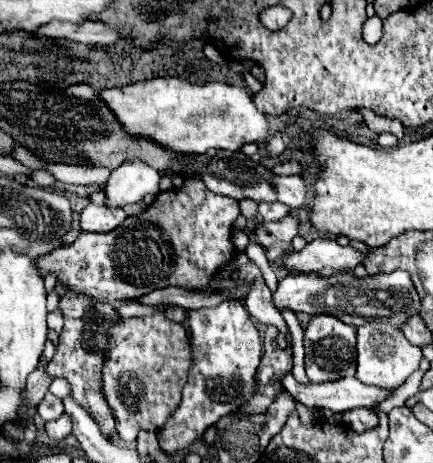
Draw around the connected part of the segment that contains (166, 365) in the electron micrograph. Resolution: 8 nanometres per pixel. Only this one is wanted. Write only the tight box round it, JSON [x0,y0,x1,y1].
[102,313,192,443]

